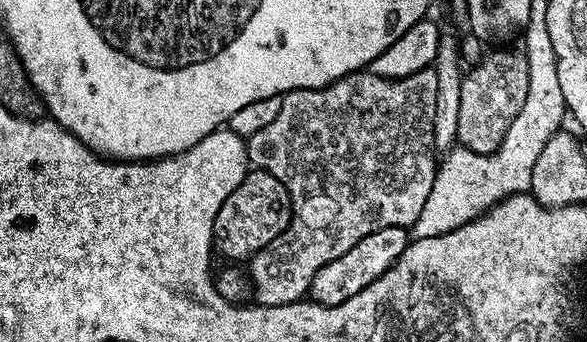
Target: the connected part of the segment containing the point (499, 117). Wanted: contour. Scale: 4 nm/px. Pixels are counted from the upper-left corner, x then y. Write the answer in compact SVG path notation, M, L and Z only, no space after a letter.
M497 49L464 74L456 140L471 152L489 155L498 149L528 96L528 59L520 50Z

